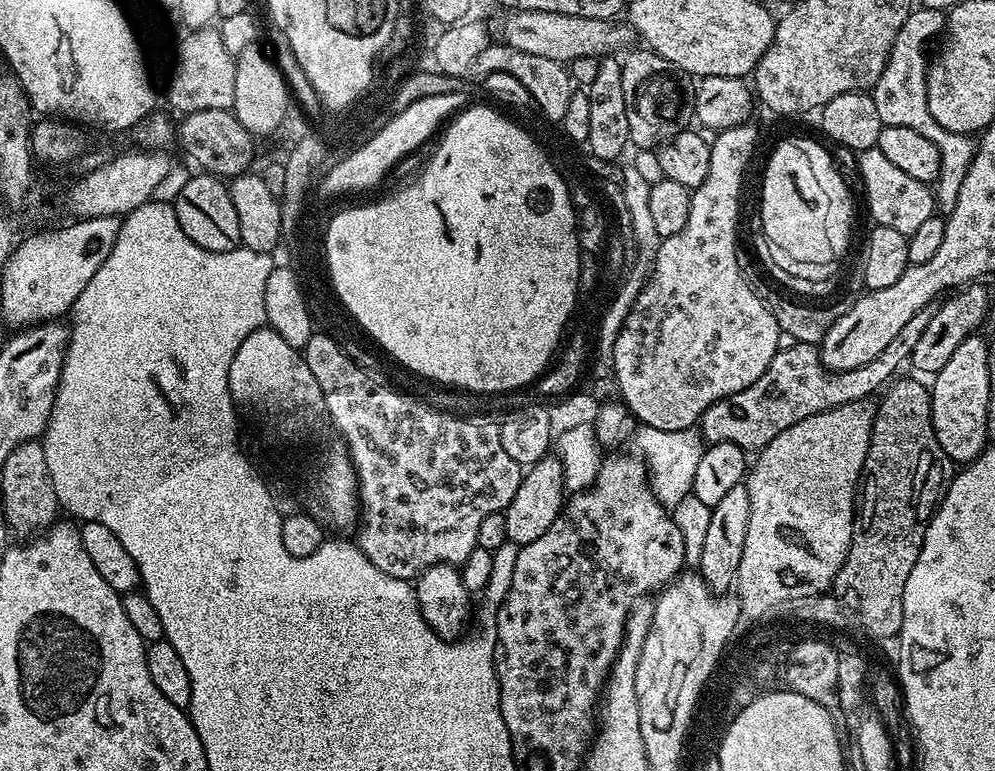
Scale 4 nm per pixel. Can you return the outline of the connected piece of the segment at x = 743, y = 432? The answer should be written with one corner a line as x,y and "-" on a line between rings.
928,310
914,314
878,358
849,372
829,372
820,360
817,345
789,343
781,347
770,366
766,366
766,374
754,386
746,386
746,390
738,390
738,394
730,394
706,409
698,421
698,431
708,444
734,442
734,446
745,450
759,450
782,434
782,430
794,426
794,422
802,422
802,418
810,418
836,404
871,397
871,392
883,389
897,375
895,372
911,361
914,345
922,339
922,330
926,330
931,317

